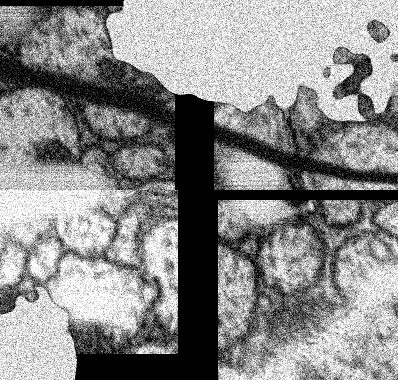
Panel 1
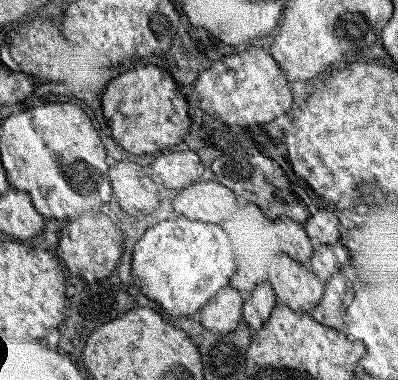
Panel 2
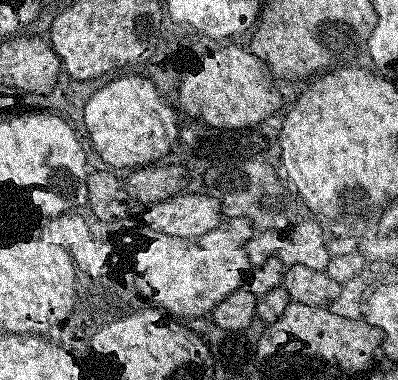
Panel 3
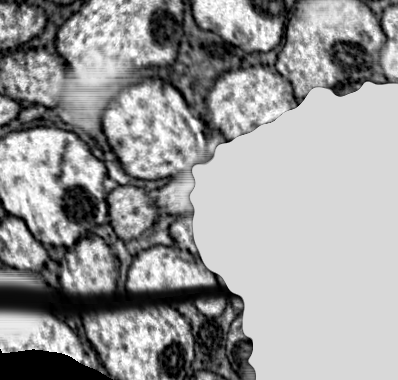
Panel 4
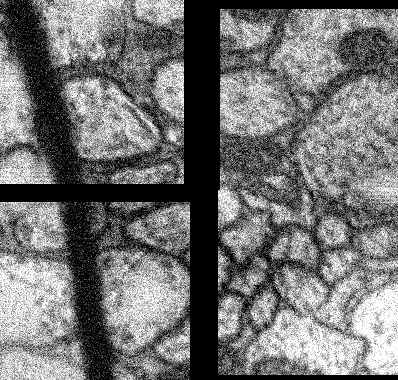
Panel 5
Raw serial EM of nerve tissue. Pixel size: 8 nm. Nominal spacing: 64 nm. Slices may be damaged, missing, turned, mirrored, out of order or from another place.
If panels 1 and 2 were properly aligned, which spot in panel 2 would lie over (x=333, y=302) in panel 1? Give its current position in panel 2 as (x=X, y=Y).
(x=125, y=285)

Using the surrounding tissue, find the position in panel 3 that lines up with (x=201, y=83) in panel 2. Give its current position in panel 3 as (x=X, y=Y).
(x=186, y=85)

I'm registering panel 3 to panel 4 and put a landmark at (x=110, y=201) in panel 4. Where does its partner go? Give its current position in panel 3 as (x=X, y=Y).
(x=89, y=186)

